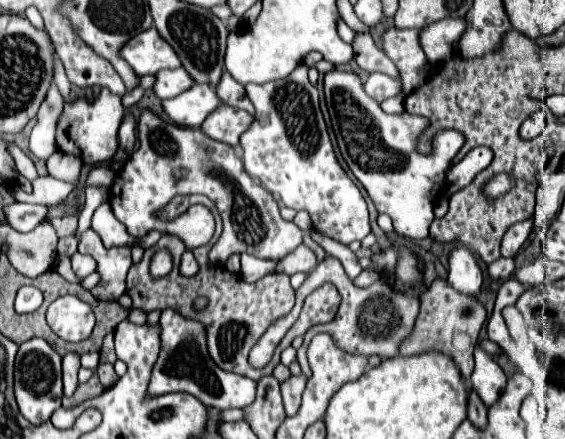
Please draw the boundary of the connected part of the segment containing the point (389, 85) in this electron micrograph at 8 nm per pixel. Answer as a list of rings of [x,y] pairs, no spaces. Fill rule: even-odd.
[[[372,72],[364,84],[364,90],[370,94],[370,98],[376,98],[376,102],[382,102],[386,98],[400,94],[400,80],[380,72]]]

